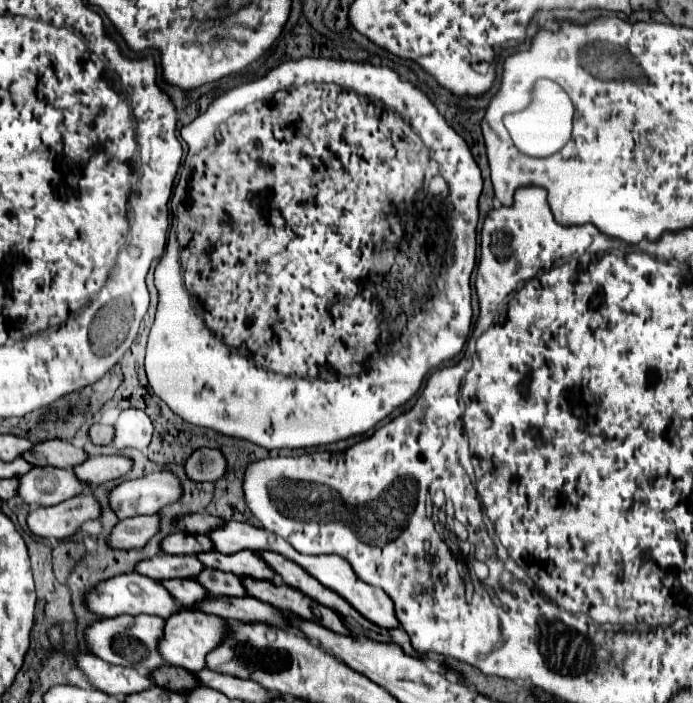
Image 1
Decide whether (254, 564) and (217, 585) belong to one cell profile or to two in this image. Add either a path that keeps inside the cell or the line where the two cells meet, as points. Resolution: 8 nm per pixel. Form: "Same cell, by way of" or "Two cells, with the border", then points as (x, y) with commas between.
Two cells, with the border (205, 568), (220, 569), (220, 571), (235, 573), (238, 577), (242, 578)

